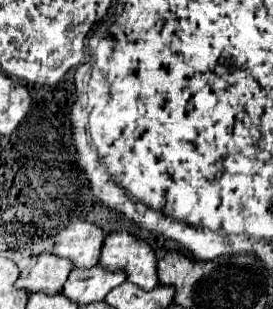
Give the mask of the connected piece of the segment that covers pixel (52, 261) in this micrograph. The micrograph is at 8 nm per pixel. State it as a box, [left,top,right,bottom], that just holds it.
[16,253,74,293]

